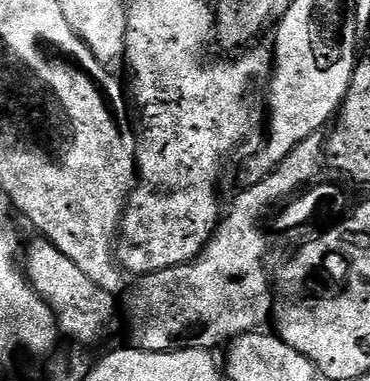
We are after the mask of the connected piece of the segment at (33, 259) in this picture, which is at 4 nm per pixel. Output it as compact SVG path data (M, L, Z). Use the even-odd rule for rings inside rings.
M40 241L30 250L28 247L27 257L23 262L29 283L48 302L49 307L57 315L60 329L64 333L66 330L71 337L85 346L95 345L108 332L109 325L117 314L116 308L113 307L114 295L98 288L91 280L91 276L87 276L87 272L83 272L83 268L79 268L75 260L65 256L53 242Z

